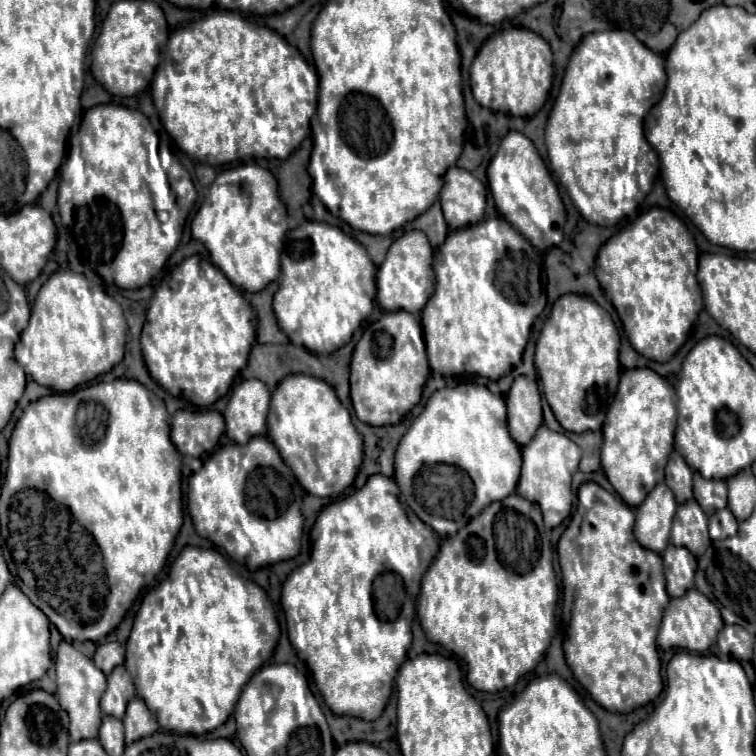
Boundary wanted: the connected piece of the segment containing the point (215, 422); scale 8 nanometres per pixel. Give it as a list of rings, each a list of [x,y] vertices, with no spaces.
[[[179,410],[173,416],[171,440],[181,454],[201,456],[217,446],[223,430],[223,416],[215,410]]]

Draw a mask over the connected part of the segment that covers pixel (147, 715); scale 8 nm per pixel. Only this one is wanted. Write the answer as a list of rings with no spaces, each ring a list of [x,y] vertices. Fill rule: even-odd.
[[[135,698],[135,700],[131,700],[131,704],[127,704],[127,714],[123,718],[123,726],[125,726],[127,744],[141,740],[145,736],[151,736],[153,732],[159,730],[157,720],[151,716],[151,712],[147,710],[147,706],[143,704],[141,698]]]

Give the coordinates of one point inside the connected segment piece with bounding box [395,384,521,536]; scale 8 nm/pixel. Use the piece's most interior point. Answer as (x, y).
(466, 426)

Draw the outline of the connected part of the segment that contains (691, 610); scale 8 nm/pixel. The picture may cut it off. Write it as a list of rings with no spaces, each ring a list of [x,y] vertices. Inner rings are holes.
[[[691,588],[685,592],[685,596],[673,598],[665,608],[663,622],[657,634],[657,646],[663,650],[681,648],[689,652],[705,652],[717,640],[721,628],[723,628],[723,618],[719,614],[719,608],[705,594]]]

